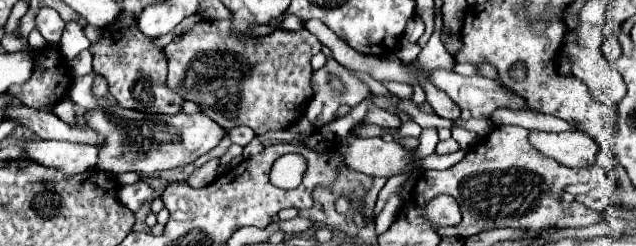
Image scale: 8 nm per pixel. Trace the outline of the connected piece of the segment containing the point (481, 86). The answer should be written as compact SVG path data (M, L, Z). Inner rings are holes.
M447 69L431 71L429 79L433 85L449 93L449 97L461 107L471 111L475 119L487 119L495 109L507 107L515 111L533 111L529 105L525 105L525 99L521 99L517 93L507 91L501 87L495 79L487 77L463 77Z

